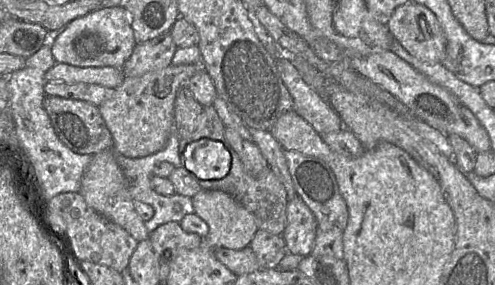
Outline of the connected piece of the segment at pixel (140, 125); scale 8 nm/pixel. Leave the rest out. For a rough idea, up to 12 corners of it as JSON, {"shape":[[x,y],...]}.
{"shape":[[197,62],[125,77],[98,106],[113,151],[141,158],[174,132]]}

